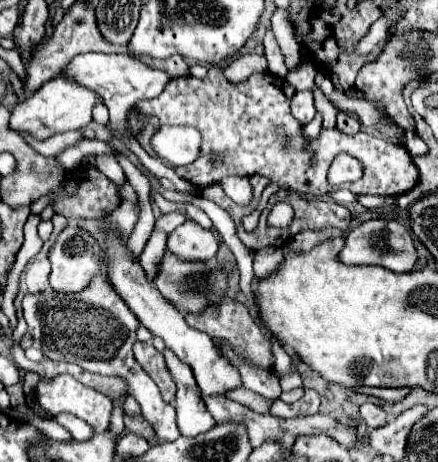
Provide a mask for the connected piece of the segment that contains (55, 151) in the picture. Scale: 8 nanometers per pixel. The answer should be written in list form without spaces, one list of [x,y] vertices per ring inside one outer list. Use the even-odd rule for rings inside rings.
[[[68,131],[68,133],[60,133],[60,135],[54,135],[50,139],[44,139],[44,141],[32,141],[32,137],[24,137],[24,139],[41,155],[56,157],[64,149],[78,145],[82,139],[82,133],[80,131]]]

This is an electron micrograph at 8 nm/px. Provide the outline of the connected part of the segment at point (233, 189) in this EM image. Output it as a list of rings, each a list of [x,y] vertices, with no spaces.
[[[226,177],[218,181],[224,193],[238,205],[250,205],[252,201],[252,185],[248,177]]]

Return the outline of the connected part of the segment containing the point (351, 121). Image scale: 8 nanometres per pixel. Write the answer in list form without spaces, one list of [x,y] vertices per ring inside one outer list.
[[[338,113],[338,125],[340,131],[344,131],[346,135],[356,135],[360,131],[360,121],[354,115],[348,113]]]

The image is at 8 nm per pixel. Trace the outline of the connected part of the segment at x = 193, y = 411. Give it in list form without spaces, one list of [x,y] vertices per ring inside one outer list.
[[[164,351],[166,365],[178,385],[176,393],[176,413],[178,413],[178,429],[184,437],[196,437],[200,433],[210,431],[216,421],[208,413],[208,409],[202,403],[200,389],[196,387],[196,379],[192,375],[192,369],[184,365],[172,351]]]

